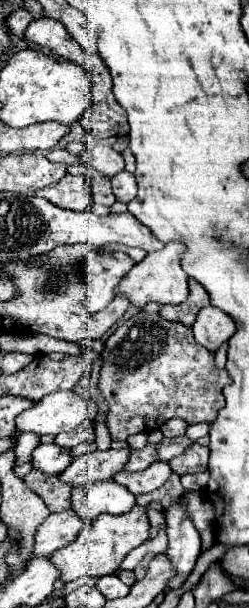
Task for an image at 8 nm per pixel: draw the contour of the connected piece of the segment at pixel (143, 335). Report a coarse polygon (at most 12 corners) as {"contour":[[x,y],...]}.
{"contour":[[140,310],[106,340],[114,440],[214,422],[228,372]]}

